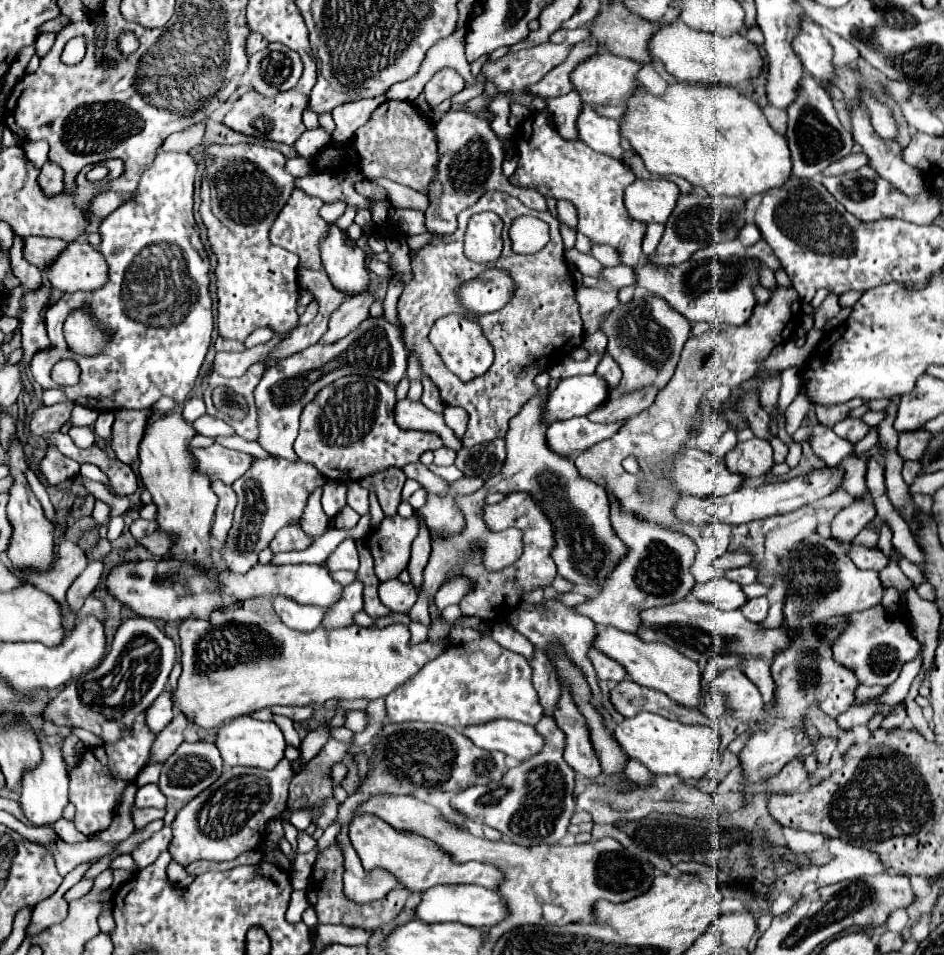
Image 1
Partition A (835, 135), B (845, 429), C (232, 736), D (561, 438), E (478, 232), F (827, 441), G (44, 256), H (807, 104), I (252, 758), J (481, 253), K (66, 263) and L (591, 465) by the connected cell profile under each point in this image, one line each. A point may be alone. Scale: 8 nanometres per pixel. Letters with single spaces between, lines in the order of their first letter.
A H
B
C I
D
E J
F
G
K
L

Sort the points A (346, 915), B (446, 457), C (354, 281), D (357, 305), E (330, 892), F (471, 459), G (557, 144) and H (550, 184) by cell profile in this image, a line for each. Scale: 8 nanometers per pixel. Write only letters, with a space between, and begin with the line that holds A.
A E
B
C
D
F
G H

